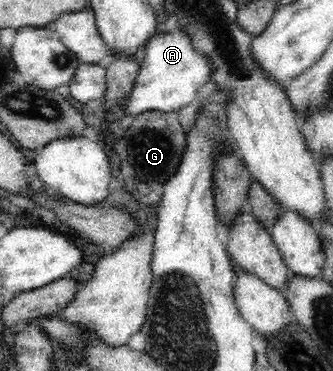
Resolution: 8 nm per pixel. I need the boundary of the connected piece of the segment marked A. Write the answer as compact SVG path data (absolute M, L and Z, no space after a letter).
M182 31L159 33L147 41L145 52L144 62L134 79L134 87L128 92L128 113L132 116L145 111L177 112L190 105L196 97L196 91L209 83L211 61L206 54L194 50L190 34Z

